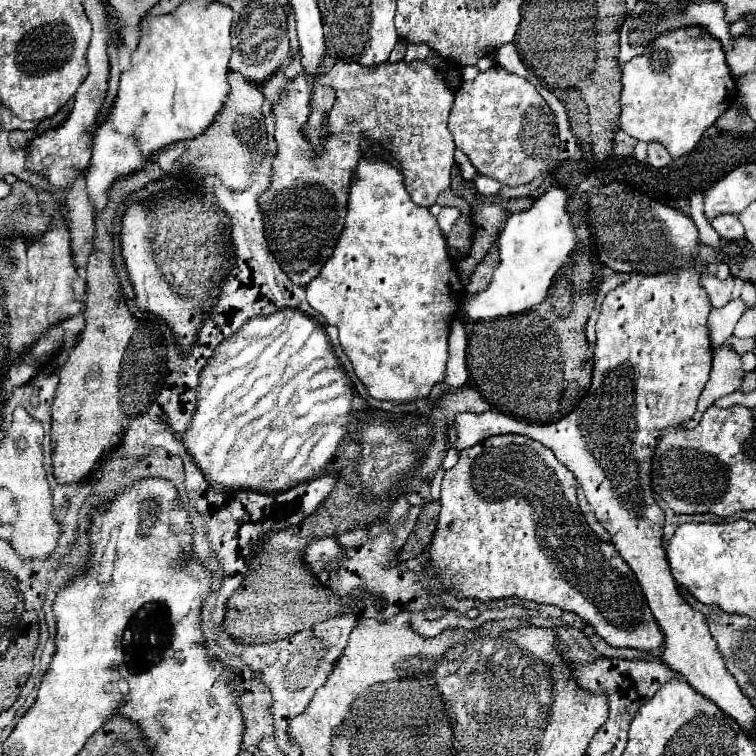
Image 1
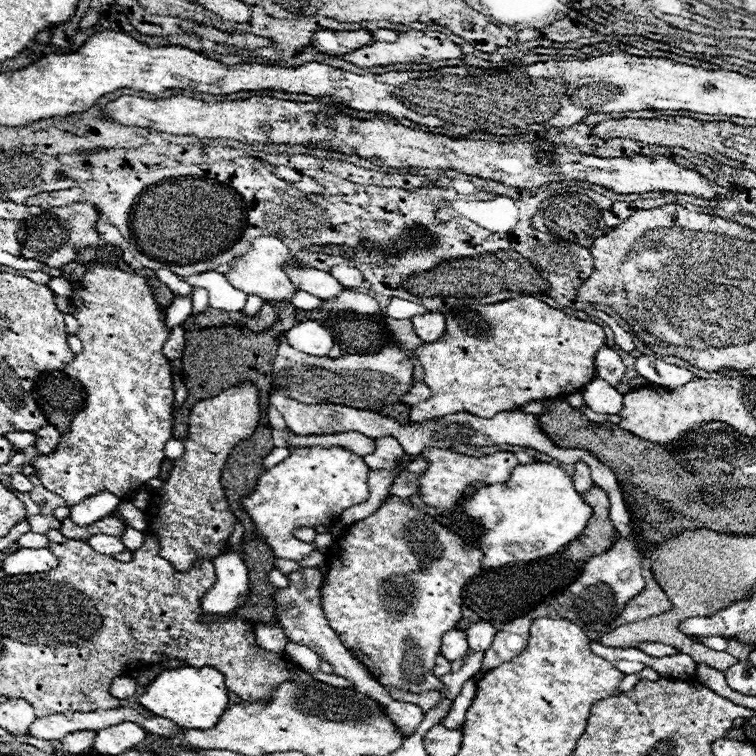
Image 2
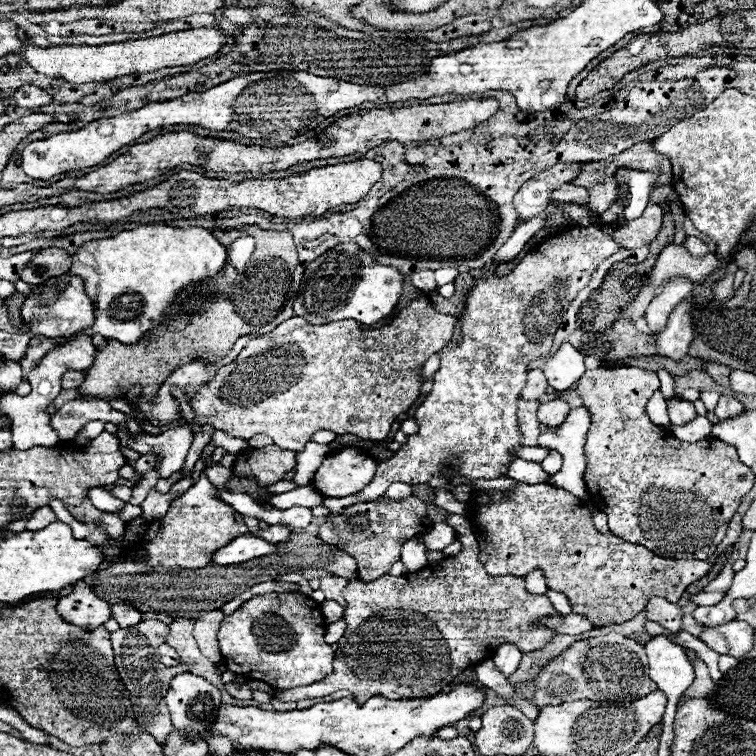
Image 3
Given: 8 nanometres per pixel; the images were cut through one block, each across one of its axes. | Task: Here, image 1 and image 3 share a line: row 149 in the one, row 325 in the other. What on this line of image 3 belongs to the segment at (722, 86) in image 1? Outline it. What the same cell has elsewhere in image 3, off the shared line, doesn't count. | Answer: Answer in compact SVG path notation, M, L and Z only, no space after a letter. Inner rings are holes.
M682 300L678 306L668 316L668 324L662 332L652 334L656 342L656 354L654 356L664 356L672 360L682 360L688 356L688 348L694 340L694 326L692 326L692 304L690 300Z

